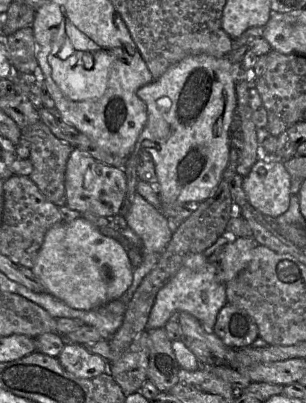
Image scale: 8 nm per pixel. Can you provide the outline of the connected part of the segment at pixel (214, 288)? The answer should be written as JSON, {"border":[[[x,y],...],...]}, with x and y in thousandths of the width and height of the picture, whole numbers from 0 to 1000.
{"border":[[[663,628],[631,630],[614,638],[575,682],[516,725],[487,782],[480,816],[533,814],[549,797],[572,792],[575,777],[608,774],[641,789],[676,821],[696,821],[712,777],[742,754],[739,705],[722,700],[716,690],[712,655],[683,650]]]}

